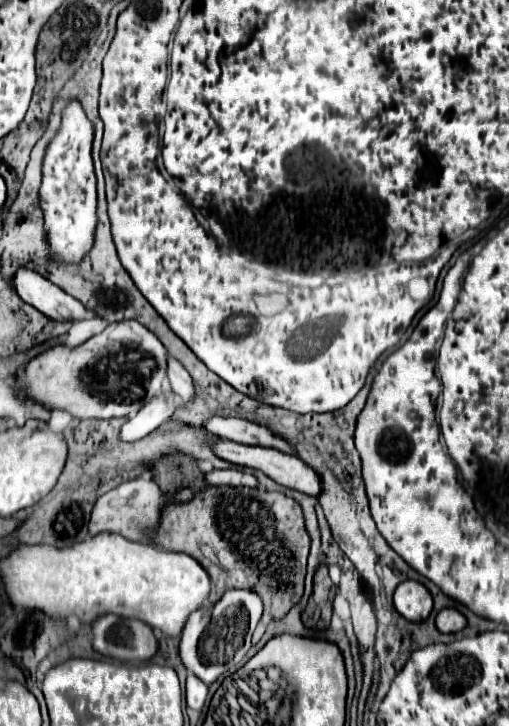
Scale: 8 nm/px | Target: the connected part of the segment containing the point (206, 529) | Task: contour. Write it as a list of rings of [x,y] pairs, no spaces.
[[[170,454],[170,458],[162,458],[162,462],[154,466],[152,476],[162,486],[164,494],[174,494],[174,490],[190,486],[194,498],[182,502],[182,506],[166,506],[166,510],[162,510],[162,522],[158,522],[158,534],[150,536],[156,546],[184,552],[206,568],[212,580],[210,602],[216,602],[226,588],[254,590],[262,598],[264,614],[254,632],[256,644],[268,622],[284,618],[302,596],[310,550],[310,534],[306,534],[302,508],[296,500],[280,492],[206,486],[202,474],[198,462],[186,454]]]

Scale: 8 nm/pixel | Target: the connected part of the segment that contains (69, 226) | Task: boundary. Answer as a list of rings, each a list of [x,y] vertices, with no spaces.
[[[74,100],[66,106],[62,114],[62,126],[58,128],[58,134],[50,142],[42,166],[42,186],[40,186],[40,206],[44,210],[44,224],[48,232],[48,242],[52,248],[52,254],[64,262],[80,262],[86,250],[90,250],[94,242],[94,228],[96,228],[96,176],[94,176],[94,166],[92,166],[92,122],[84,114],[82,106]]]

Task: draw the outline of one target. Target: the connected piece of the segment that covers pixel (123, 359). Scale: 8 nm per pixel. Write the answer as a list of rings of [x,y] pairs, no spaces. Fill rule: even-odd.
[[[124,320],[110,324],[104,332],[92,336],[90,340],[72,350],[66,344],[58,344],[34,356],[26,364],[22,374],[16,374],[16,384],[18,390],[22,390],[26,398],[30,398],[30,402],[42,402],[44,406],[50,406],[50,410],[70,412],[78,420],[128,416],[132,414],[132,404],[144,406],[150,398],[154,398],[160,392],[162,378],[166,376],[166,358],[168,352],[164,344],[150,330],[146,330],[146,326],[142,326],[136,320]],[[148,362],[154,364],[150,370],[150,378],[148,378]]]

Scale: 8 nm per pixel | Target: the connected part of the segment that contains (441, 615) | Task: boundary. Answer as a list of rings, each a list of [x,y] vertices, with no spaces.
[[[444,608],[438,612],[436,616],[436,628],[444,634],[450,634],[450,632],[460,632],[464,630],[468,624],[468,620],[454,608]]]

